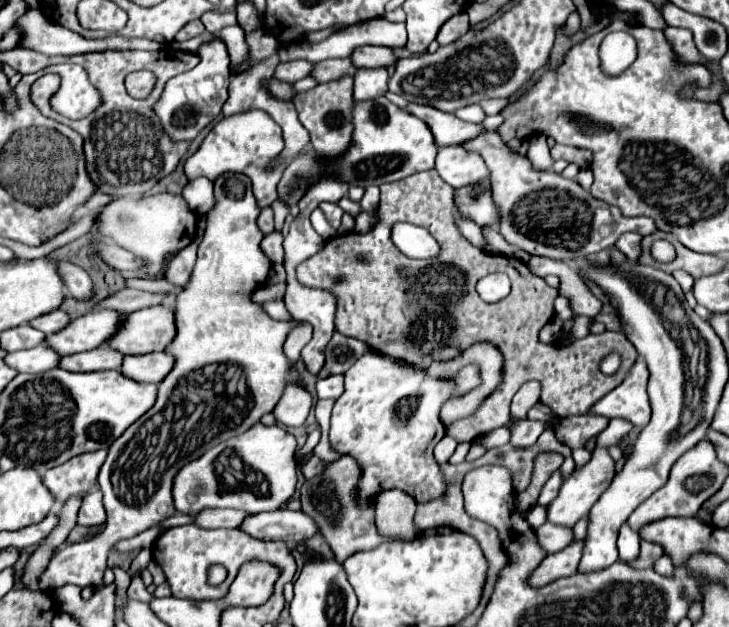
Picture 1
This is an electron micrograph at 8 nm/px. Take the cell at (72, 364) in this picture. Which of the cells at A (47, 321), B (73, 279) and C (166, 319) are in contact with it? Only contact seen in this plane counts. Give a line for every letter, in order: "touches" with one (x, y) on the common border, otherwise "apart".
A: apart
B: apart
C: touches (114, 349)

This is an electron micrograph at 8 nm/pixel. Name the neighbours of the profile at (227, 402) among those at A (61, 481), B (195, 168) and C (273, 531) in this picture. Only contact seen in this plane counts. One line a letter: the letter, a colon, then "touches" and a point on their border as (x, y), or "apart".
A: touches (100, 467)
B: touches (248, 178)
C: apart

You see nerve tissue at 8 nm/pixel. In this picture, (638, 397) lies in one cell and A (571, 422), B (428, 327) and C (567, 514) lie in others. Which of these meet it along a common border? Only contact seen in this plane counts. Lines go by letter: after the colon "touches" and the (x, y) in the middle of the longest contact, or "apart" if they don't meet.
A: touches (600, 415)
B: touches (614, 387)
C: touches (623, 418)

